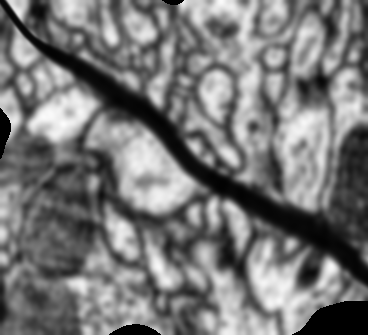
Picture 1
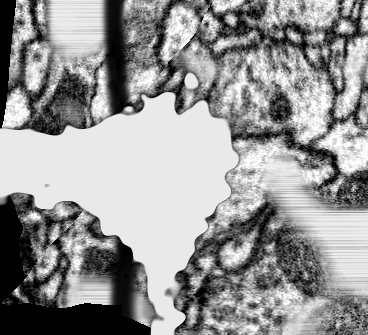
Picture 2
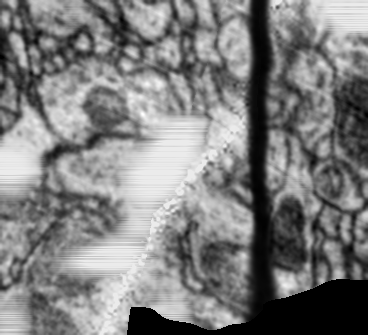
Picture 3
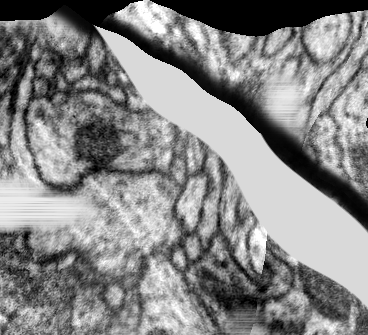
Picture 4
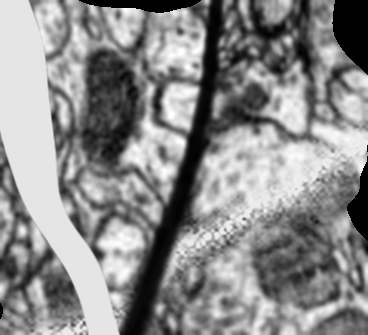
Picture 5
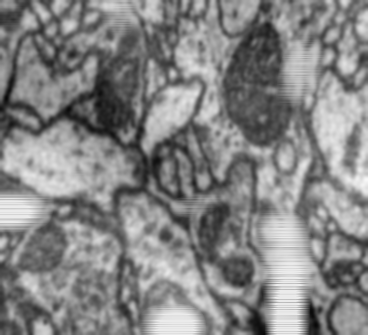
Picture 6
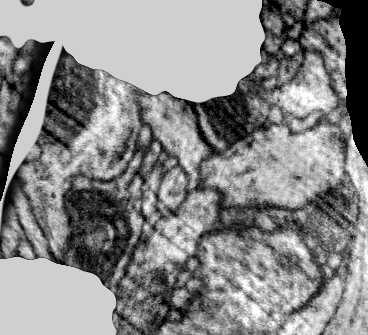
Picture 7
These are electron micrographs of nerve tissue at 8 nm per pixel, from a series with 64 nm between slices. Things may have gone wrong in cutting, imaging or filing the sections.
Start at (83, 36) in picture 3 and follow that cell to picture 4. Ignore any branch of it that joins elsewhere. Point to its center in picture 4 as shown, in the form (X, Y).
(97, 55)

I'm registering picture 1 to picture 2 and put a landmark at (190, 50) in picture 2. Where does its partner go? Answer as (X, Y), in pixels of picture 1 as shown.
(168, 77)

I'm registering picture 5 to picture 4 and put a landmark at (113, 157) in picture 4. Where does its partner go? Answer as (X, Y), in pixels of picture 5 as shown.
(249, 111)

